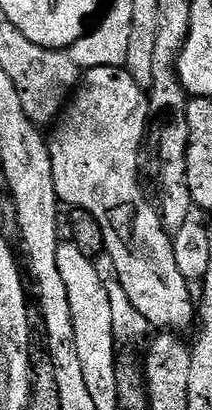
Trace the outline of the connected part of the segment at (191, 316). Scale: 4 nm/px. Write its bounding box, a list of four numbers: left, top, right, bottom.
[48,66,196,332]

